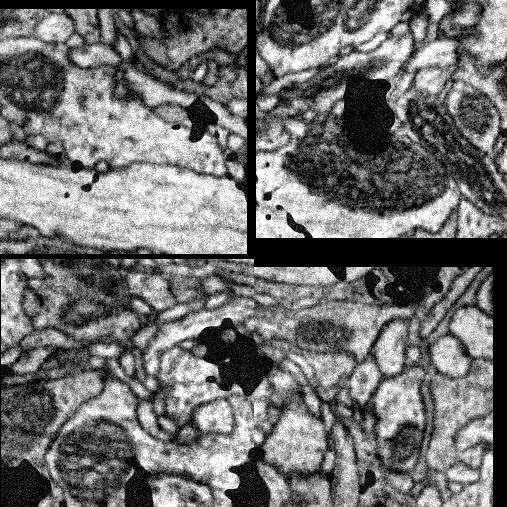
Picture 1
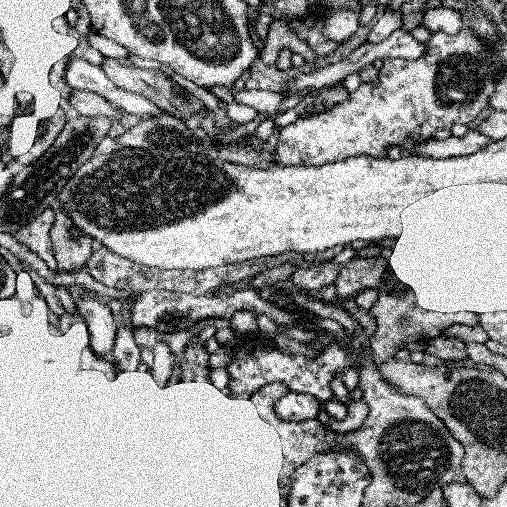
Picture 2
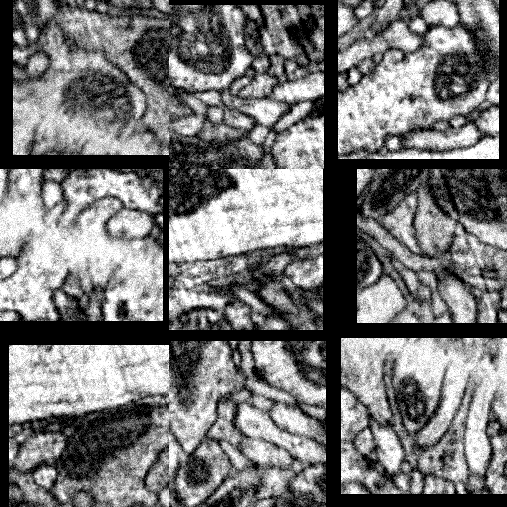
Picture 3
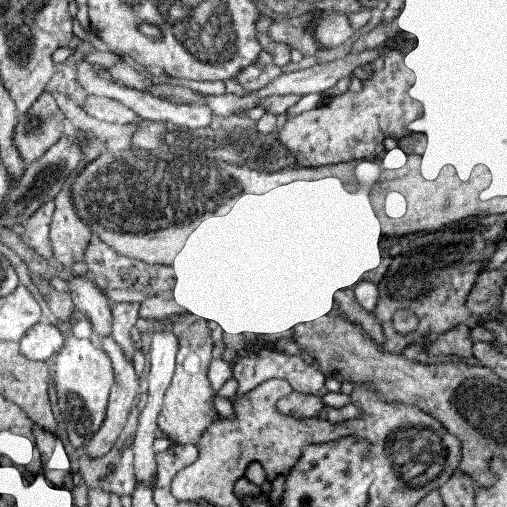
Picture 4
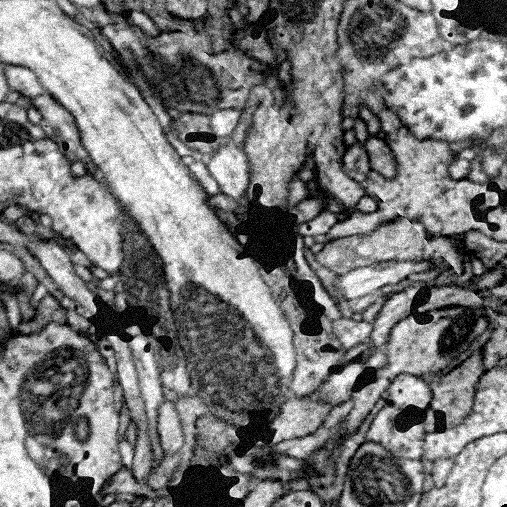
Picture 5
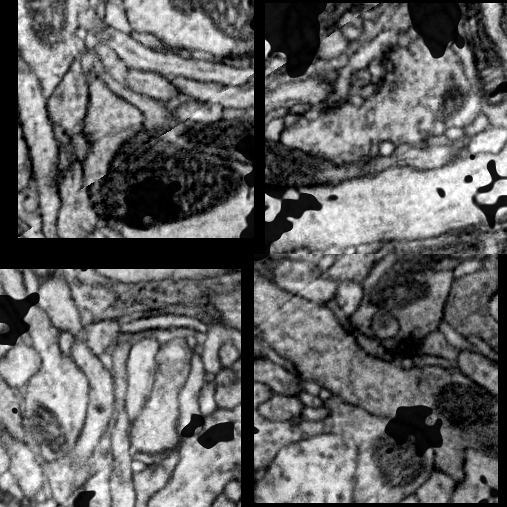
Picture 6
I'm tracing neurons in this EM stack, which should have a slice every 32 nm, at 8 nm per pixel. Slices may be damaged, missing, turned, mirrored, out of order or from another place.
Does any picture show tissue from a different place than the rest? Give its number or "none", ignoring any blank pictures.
none

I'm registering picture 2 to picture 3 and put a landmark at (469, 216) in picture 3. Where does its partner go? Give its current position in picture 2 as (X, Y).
(105, 228)

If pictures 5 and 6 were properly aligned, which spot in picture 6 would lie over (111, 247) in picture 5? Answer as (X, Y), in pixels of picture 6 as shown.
(304, 146)

